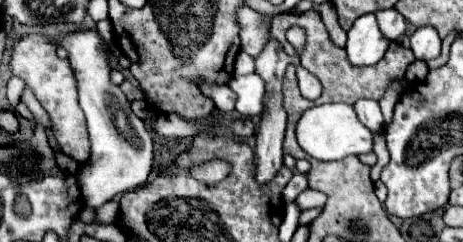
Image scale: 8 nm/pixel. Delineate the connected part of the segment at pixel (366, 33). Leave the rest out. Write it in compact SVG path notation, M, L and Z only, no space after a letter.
M360 16L348 32L346 52L354 66L374 66L386 54L390 40L380 32L376 16Z

